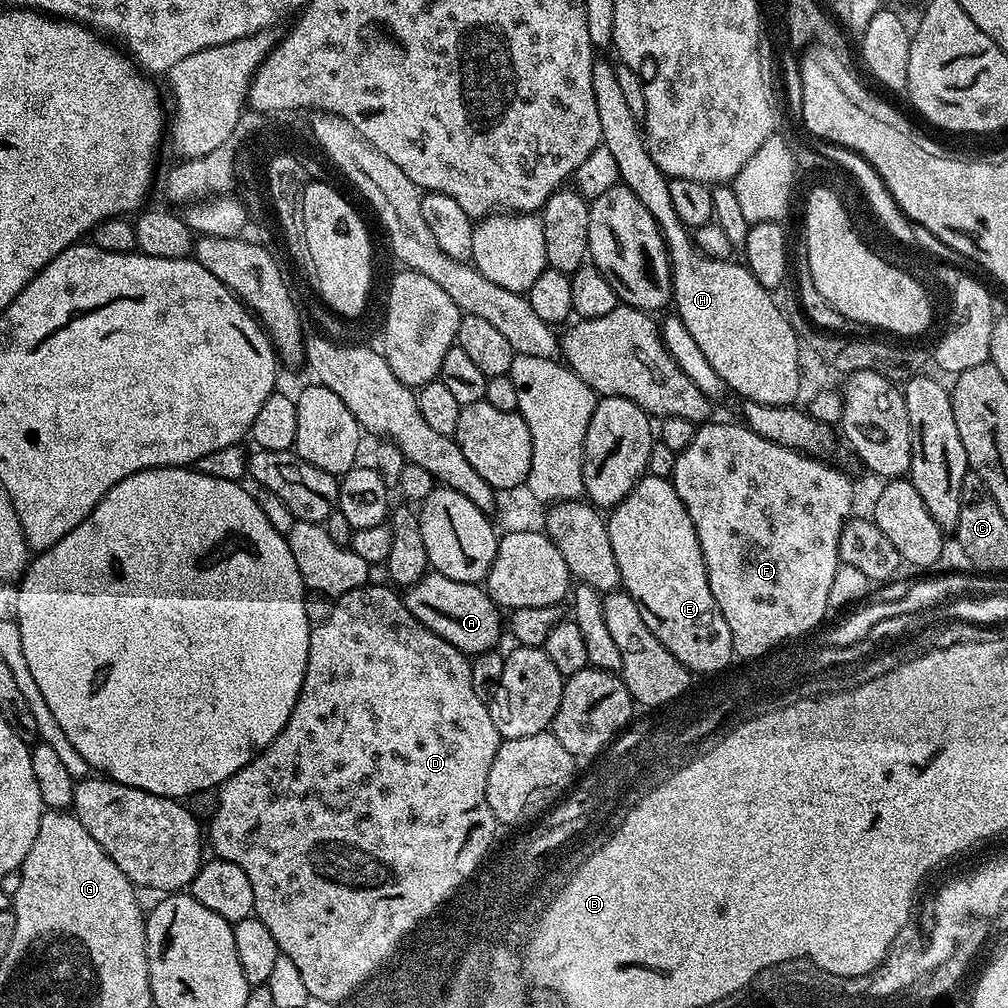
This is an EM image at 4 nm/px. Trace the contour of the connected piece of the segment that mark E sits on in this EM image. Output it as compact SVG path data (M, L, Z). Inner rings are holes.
M643 475L632 492L607 513L606 523L614 559L618 561L623 591L634 598L642 614L642 622L650 626L650 634L654 634L654 638L658 638L658 642L662 642L662 646L666 646L666 650L670 650L670 654L674 654L674 658L678 658L689 673L720 672L728 663L732 664L730 626L726 626L726 618L722 618L722 610L718 610L714 594L710 594L706 562L694 522L682 498L678 498L678 490L671 479Z

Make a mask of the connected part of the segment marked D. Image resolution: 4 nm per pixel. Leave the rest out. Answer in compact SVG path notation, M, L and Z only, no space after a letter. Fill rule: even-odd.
M369 582L363 588L355 588L346 594L335 597L333 604L336 605L329 610L328 617L320 625L315 625L312 628L302 690L294 702L294 710L290 714L286 726L282 726L282 730L274 738L274 742L270 742L270 746L262 749L249 764L242 766L242 770L238 770L230 779L220 785L215 793L215 796L217 795L216 813L212 816L212 825L209 828L207 825L206 828L207 839L208 836L212 839L212 848L216 851L213 853L219 859L234 862L234 866L242 866L246 878L250 878L250 886L254 890L254 915L257 920L263 922L266 930L270 930L270 934L274 934L274 942L280 948L280 955L290 958L291 962L297 966L299 973L302 974L303 985L306 986L309 997L313 1001L321 1000L324 1004L336 1004L339 1000L340 1004L355 996L368 979L383 969L388 953L392 951L393 945L396 944L400 936L403 936L404 932L407 932L408 928L411 928L420 916L428 913L429 909L437 904L437 901L448 896L452 888L460 883L460 880L464 879L468 872L475 869L473 864L462 864L462 866L458 864L458 870L456 870L456 864L452 864L454 868L448 870L448 848L446 848L448 846L448 842L446 842L448 840L448 822L476 822L476 810L474 810L476 798L486 796L486 778L490 778L490 766L494 766L494 754L498 754L498 746L502 739L494 726L494 718L490 718L490 707L486 703L485 697L474 690L474 682L470 678L471 659L465 653L459 652L454 646L450 646L450 642L446 642L446 638L438 638L438 634L426 630L426 626L422 626L422 622L418 622L418 618L414 618L414 614L410 614L410 610L405 606L403 599L391 587L388 588L383 588L382 585L375 584L375 582Z

